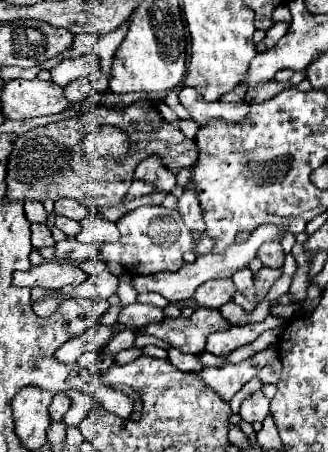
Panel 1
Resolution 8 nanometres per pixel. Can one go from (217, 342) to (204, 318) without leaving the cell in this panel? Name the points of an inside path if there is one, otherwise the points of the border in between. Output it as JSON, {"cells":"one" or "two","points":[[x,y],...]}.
{"cells":"two","points":[[205,351],[206,341],[212,333],[225,331],[226,329],[229,329],[232,326]]}

